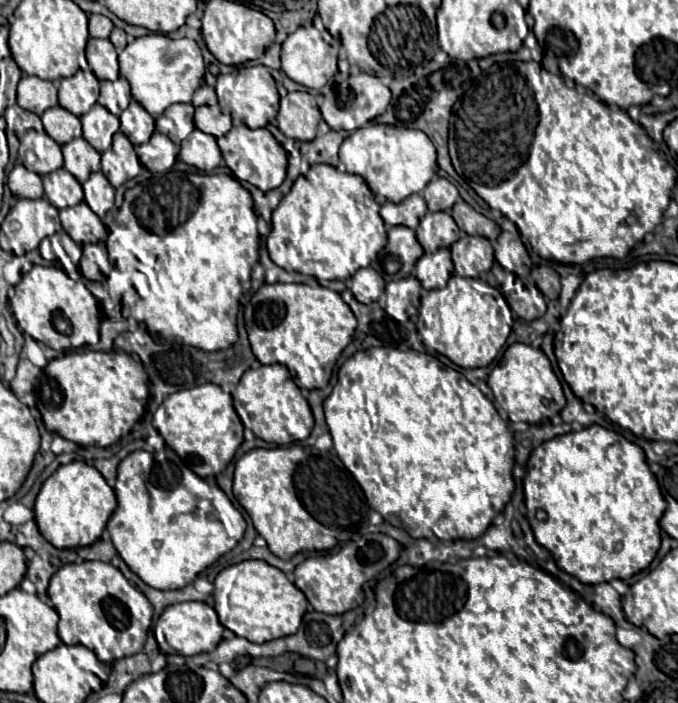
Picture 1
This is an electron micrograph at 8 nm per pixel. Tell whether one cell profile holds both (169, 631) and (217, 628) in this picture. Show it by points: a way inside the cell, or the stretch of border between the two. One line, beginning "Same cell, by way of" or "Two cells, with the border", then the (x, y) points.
Same cell, by way of (170, 632), (184, 628)

